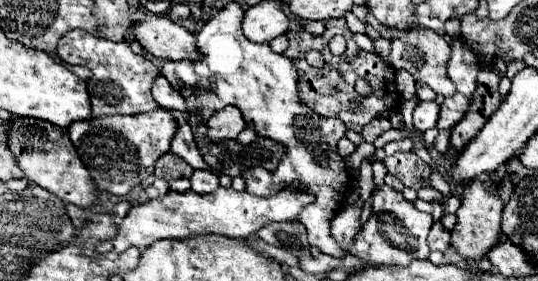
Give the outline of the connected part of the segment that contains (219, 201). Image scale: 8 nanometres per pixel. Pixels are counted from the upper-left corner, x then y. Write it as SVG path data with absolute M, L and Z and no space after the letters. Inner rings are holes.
M294 185L284 187L282 191L278 191L276 195L270 195L270 197L258 197L248 191L234 191L232 187L228 187L228 189L218 187L216 191L206 193L206 195L200 195L192 189L186 193L168 191L162 199L150 199L144 205L136 205L128 211L126 217L116 219L118 235L114 239L100 241L96 245L96 249L100 253L106 253L106 251L122 253L130 245L138 247L138 249L146 249L148 245L152 245L158 239L186 239L186 237L198 235L198 233L218 233L218 235L226 235L226 237L246 239L246 237L254 235L258 229L266 227L268 223L298 221L300 211L310 203L314 203L314 195L310 195L302 189L296 189Z

